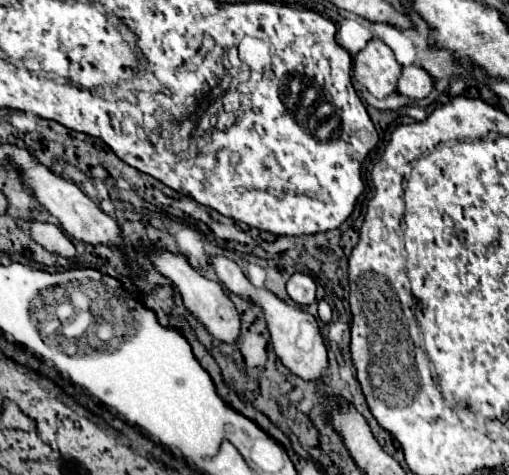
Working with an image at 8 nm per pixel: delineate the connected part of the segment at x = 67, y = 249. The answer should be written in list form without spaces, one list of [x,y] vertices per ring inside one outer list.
[[[36,219],[28,221],[28,233],[30,237],[40,243],[46,251],[58,253],[62,257],[74,257],[76,247],[74,243],[64,235],[64,231],[52,223],[40,223]]]

